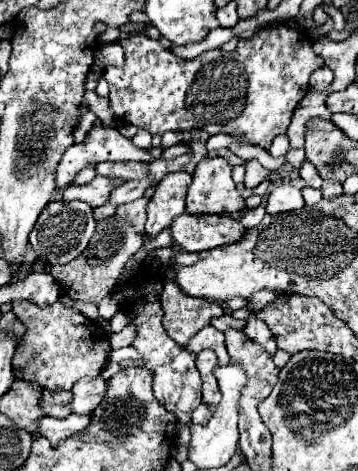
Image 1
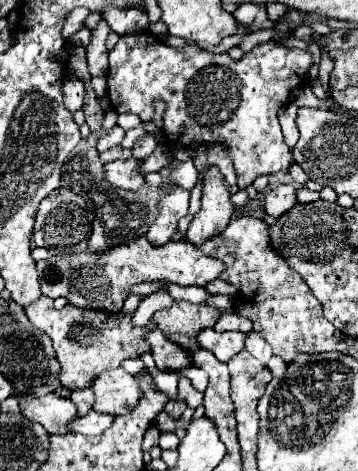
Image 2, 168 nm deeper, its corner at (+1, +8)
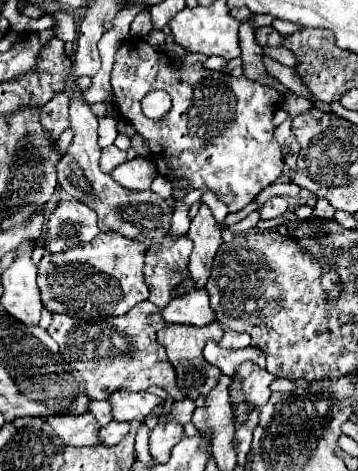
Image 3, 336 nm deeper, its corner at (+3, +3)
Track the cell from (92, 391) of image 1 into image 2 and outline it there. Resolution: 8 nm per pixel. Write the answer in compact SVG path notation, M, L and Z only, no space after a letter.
M115 368L97 376L97 380L91 384L91 390L95 394L93 410L113 416L131 412L141 396L137 382L123 368Z

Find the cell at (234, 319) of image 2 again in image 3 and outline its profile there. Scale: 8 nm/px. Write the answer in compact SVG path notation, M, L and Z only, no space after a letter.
M225 331L223 339L219 341L219 347L223 349L243 349L249 347L249 335L245 333L237 333L237 331Z

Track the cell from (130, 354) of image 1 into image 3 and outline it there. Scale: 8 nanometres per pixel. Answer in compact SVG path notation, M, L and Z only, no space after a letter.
M187 235L173 239L165 237L161 245L155 245L145 256L145 279L149 285L149 301L163 309L175 297L181 297L175 289L179 283L189 279L187 257L191 255L193 243Z

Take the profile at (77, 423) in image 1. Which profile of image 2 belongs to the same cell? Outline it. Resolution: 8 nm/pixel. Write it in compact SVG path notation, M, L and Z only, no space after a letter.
M91 410L87 416L77 416L75 420L69 422L69 432L79 432L85 436L97 436L101 434L105 428L109 428L113 422L111 414L101 414Z

